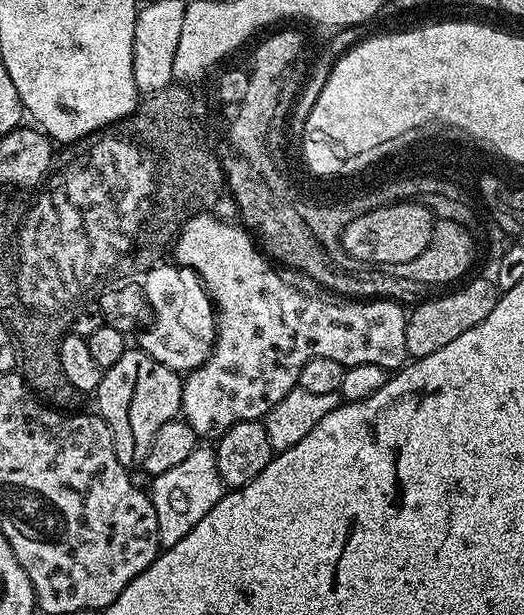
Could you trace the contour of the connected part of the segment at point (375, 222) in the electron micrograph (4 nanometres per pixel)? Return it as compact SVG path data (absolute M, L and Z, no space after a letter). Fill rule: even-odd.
M398 200L392 204L375 208L347 224L341 234L341 246L350 259L357 264L380 264L392 268L407 260L415 260L431 240L435 221L432 211L420 201Z

